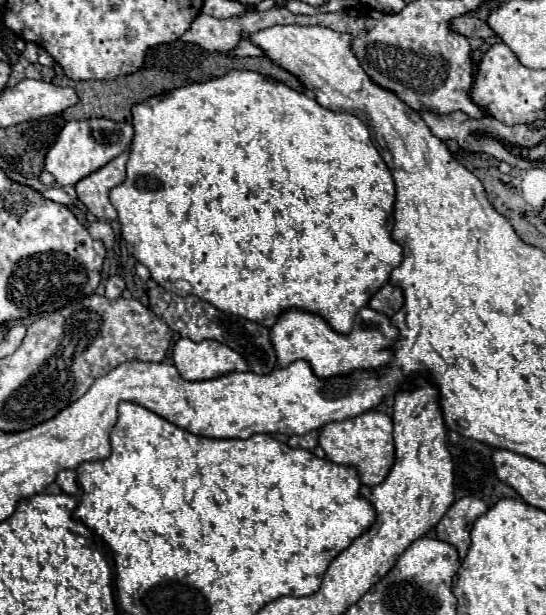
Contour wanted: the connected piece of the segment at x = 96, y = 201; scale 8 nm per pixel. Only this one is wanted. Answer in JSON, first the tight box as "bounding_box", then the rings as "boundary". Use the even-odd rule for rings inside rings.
{"bounding_box":[76,152,128,220],"boundary":[[[122,152],[112,162],[108,162],[106,166],[76,184],[78,198],[98,220],[116,220],[116,210],[110,204],[108,194],[116,184],[126,180],[126,160],[128,152]]]}

